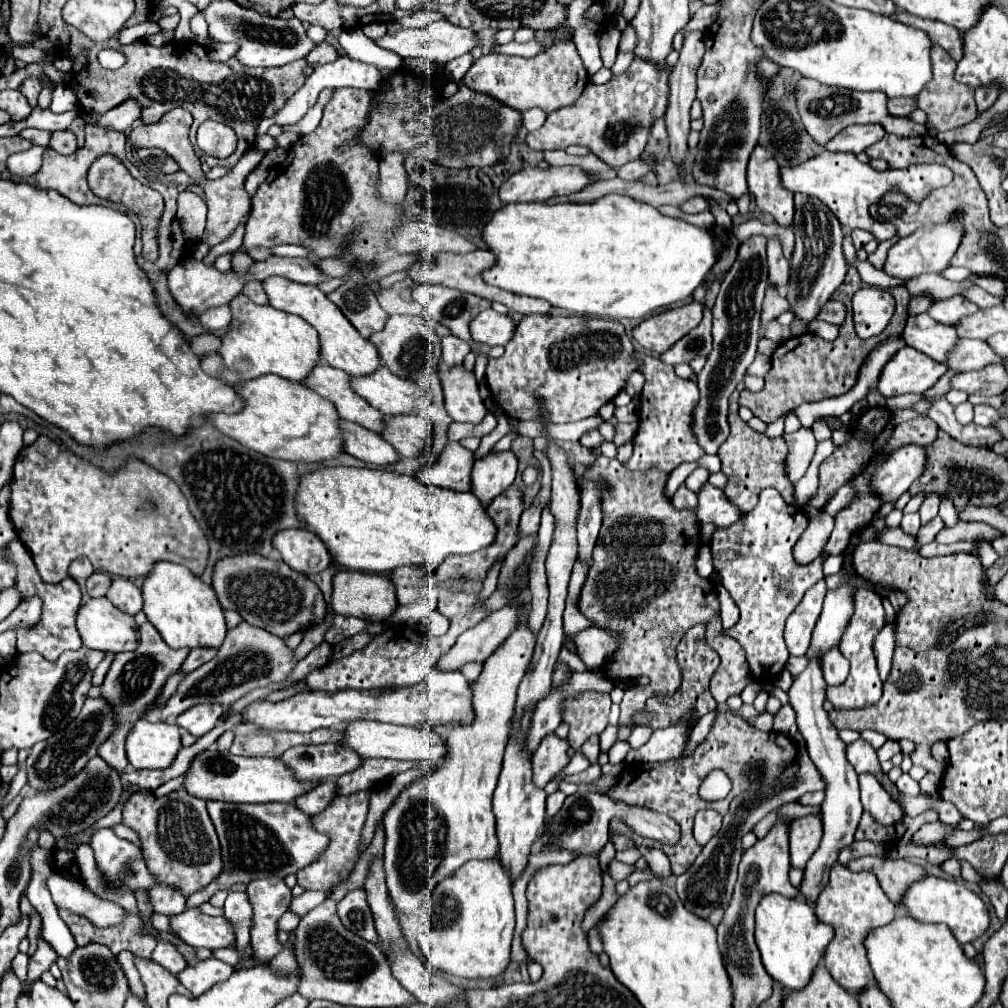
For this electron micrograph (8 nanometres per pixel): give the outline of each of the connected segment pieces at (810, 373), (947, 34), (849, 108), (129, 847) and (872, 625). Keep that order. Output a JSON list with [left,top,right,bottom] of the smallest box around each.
[[739,267,911,423],[897,13,963,61],[797,79,927,145],[91,829,155,891],[826,589,885,709]]

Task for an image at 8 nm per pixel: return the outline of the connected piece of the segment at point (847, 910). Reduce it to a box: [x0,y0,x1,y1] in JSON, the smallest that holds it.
[815,863,895,995]

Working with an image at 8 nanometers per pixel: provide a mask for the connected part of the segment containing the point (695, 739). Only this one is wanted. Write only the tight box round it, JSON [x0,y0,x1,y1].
[681,711,717,757]

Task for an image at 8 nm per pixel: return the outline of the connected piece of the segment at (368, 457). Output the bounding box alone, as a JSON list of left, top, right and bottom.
[341,421,401,465]

